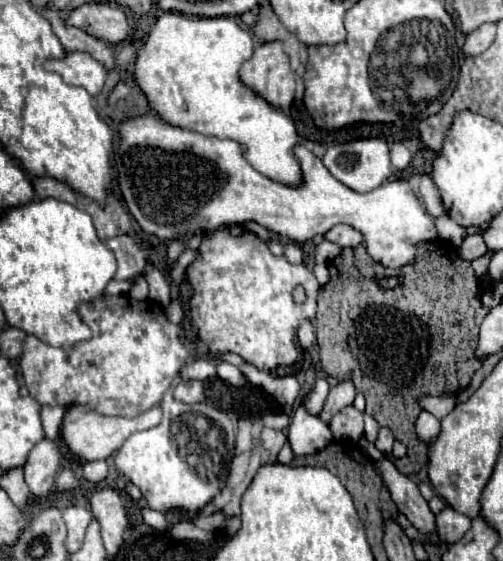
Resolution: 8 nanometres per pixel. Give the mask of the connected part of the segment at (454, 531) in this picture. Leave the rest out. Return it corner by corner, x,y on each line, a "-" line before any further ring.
451,507
435,515
435,531
445,543
457,543
471,527
471,519

